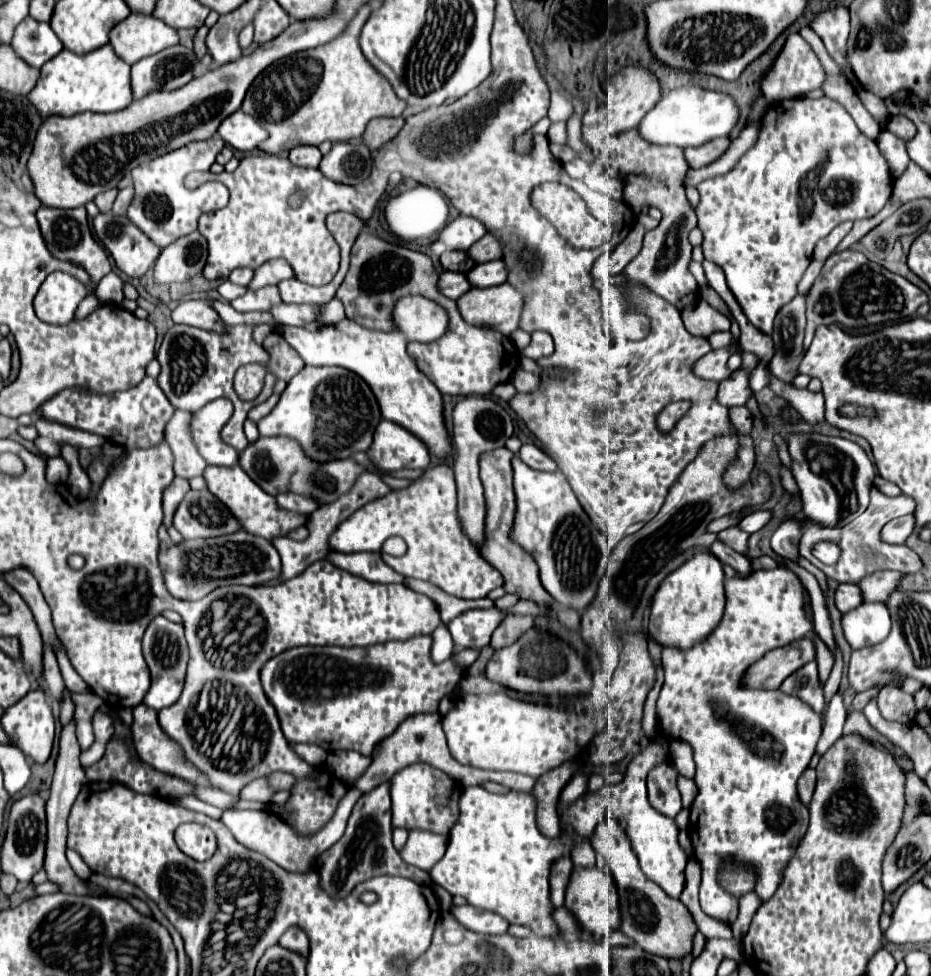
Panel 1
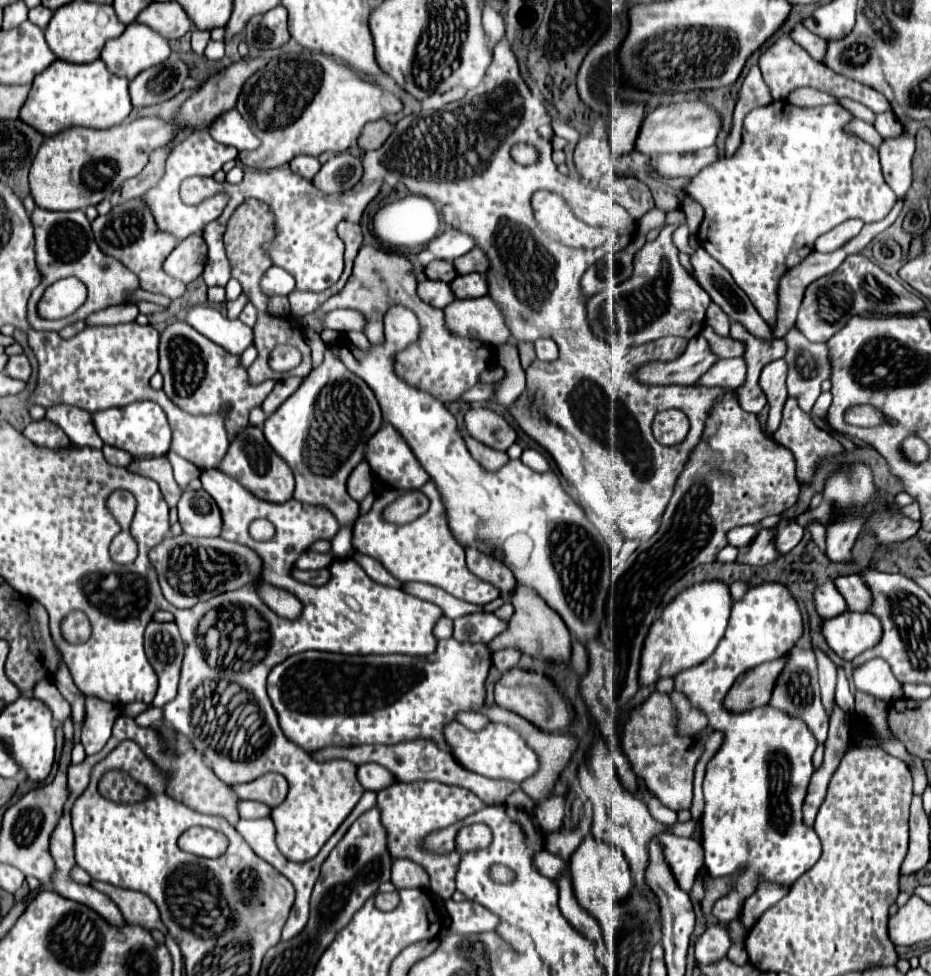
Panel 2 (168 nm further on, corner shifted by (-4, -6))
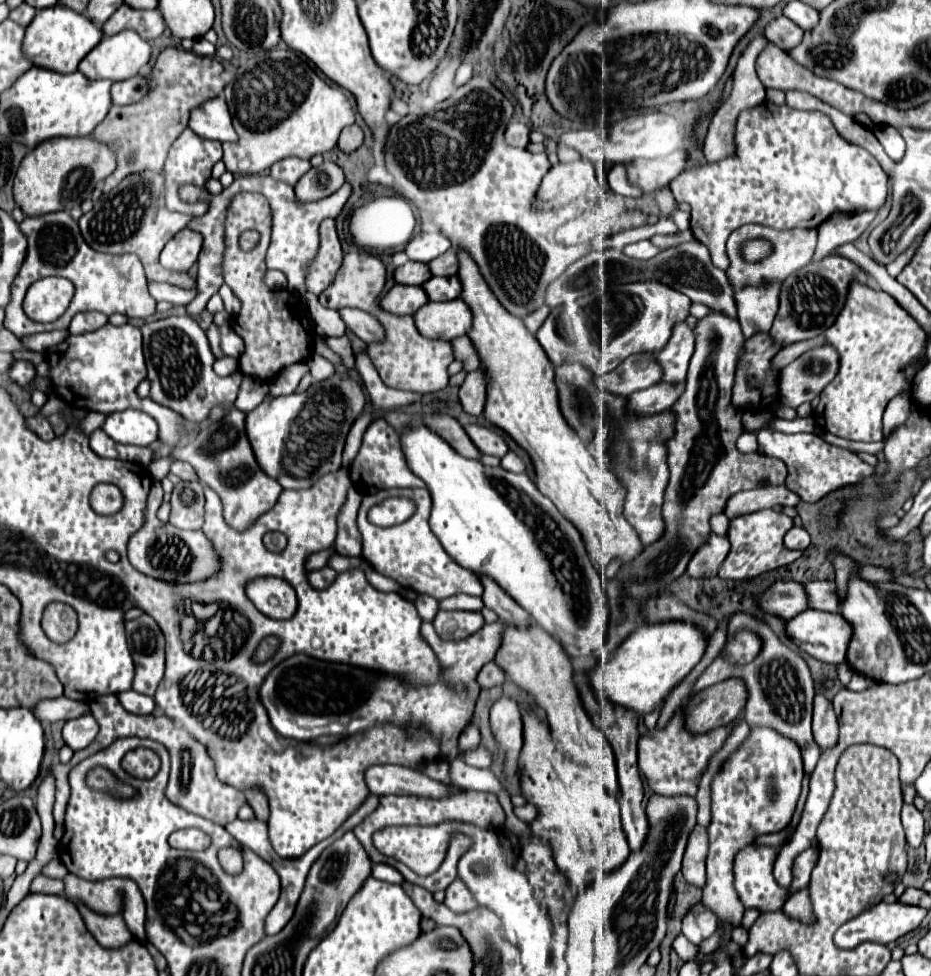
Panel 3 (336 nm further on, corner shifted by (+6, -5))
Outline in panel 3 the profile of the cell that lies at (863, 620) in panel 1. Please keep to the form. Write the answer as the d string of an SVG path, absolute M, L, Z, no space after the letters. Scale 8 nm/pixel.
M806 609L786 621L784 629L788 639L810 657L834 665L844 661L848 637L852 637L852 627L844 617L840 617L840 613L814 609Z

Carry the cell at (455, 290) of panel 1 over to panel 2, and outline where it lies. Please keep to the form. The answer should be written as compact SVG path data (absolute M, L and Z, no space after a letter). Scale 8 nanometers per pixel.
M424 280L418 284L418 296L430 304L430 306L438 306L438 308L446 308L450 302L456 300L450 284L446 282L438 282L438 280Z

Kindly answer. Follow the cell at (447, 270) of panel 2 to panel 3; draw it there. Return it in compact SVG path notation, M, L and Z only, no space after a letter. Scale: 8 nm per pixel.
M408 261L402 267L394 269L394 281L400 285L424 285L430 279L430 269L424 263Z

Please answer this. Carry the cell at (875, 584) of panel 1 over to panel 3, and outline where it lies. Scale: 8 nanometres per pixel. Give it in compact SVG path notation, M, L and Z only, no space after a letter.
M806 581L804 591L808 597L808 607L828 613L840 611L840 601L832 581Z

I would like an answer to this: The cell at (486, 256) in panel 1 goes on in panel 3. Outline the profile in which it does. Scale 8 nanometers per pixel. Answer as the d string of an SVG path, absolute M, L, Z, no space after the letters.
M448 249L448 253L436 257L432 263L428 263L430 273L432 275L440 275L440 277L452 277L458 271L458 257L454 249Z

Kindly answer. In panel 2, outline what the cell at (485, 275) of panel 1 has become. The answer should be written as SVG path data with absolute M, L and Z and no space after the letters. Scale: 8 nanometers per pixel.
M466 274L458 276L454 282L450 282L456 298L480 298L488 294L488 280L484 274Z

